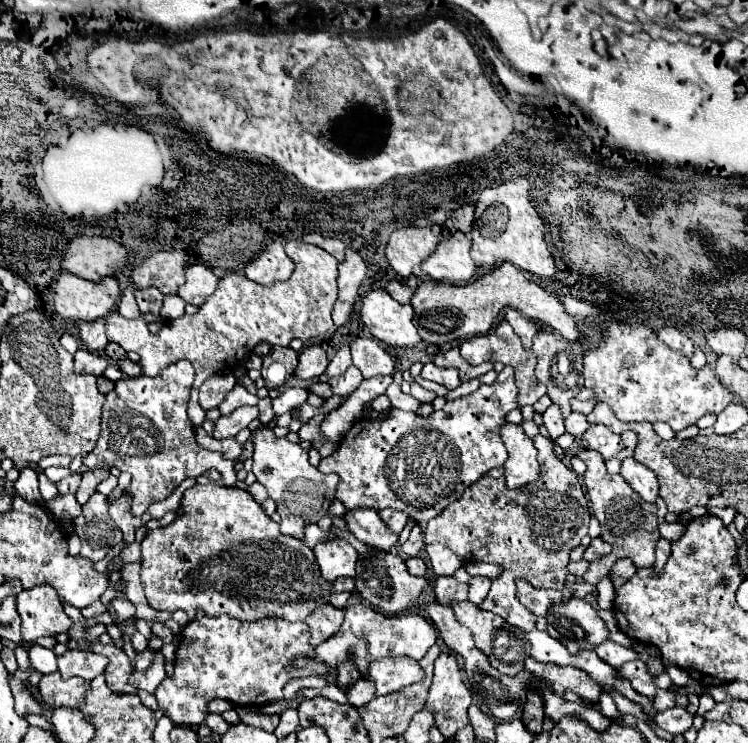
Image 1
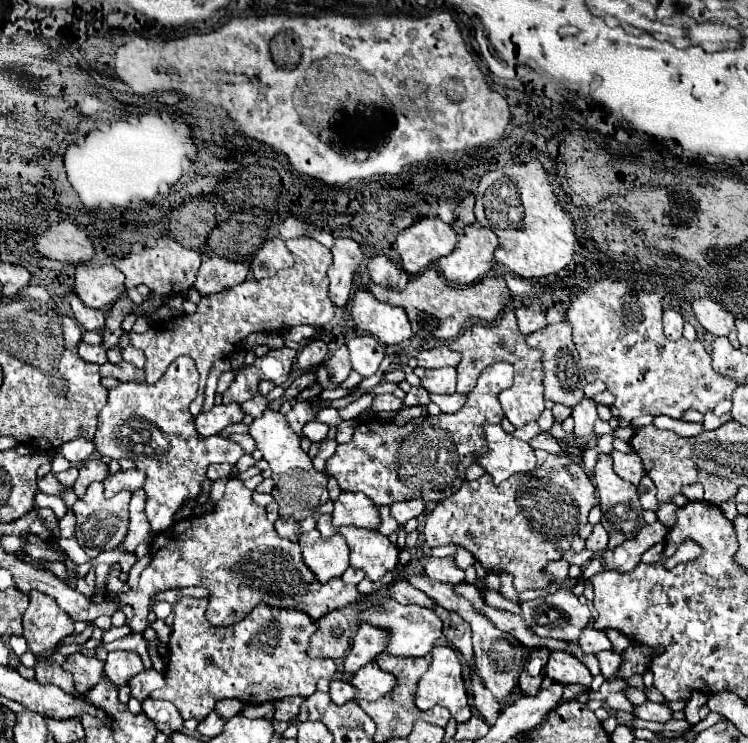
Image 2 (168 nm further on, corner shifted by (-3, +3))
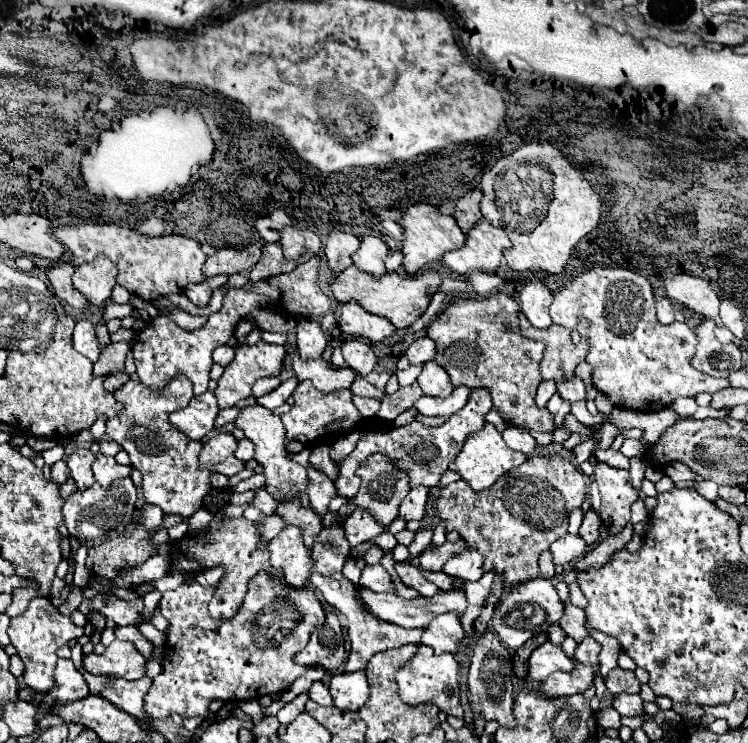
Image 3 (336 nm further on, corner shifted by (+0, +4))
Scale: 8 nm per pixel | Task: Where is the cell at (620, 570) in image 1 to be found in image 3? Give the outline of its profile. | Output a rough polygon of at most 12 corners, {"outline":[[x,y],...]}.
{"outline":[[633,530],[603,540],[573,564],[575,572],[589,572],[611,562]]}

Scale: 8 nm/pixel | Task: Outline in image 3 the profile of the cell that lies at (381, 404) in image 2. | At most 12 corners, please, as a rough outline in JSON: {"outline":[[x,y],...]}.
{"outline":[[353,396],[353,404],[363,418],[379,412],[381,400]]}

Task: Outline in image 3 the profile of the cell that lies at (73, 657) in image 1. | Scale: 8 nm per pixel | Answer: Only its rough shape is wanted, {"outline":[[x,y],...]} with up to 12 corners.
{"outline":[[59,658],[57,684],[41,698],[39,718],[55,702],[89,696],[89,686],[71,658]]}

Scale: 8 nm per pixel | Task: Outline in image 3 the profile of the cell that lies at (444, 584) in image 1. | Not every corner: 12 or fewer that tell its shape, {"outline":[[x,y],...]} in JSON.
{"outline":[[463,540],[429,546],[419,556],[423,570],[439,572],[451,556],[463,552]]}

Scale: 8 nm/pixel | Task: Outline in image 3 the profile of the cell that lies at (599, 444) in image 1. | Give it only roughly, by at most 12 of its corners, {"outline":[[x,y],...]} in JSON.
{"outline":[[579,378],[557,384],[557,392],[571,404],[585,400],[585,384]]}

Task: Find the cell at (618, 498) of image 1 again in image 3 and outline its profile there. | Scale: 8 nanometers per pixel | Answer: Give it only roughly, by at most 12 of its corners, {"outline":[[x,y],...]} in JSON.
{"outline":[[595,464],[601,520],[611,536],[639,498],[629,470]]}

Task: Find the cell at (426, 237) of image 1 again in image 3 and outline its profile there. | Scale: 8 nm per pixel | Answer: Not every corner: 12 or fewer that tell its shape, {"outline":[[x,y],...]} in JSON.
{"outline":[[429,204],[403,218],[403,268],[417,274],[465,244],[451,216]]}

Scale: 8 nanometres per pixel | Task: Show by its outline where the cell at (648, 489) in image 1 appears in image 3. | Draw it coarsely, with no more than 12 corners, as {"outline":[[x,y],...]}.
{"outline":[[613,448],[597,450],[599,462],[629,470],[629,458]]}

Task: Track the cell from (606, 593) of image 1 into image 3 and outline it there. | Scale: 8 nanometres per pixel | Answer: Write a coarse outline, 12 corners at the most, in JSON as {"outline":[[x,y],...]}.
{"outline":[[565,604],[559,626],[575,642],[589,636],[585,610]]}

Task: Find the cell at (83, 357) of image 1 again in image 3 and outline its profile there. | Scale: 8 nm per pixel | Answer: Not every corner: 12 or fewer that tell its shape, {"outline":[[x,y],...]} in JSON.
{"outline":[[79,320],[73,348],[97,362],[101,348],[95,326]]}

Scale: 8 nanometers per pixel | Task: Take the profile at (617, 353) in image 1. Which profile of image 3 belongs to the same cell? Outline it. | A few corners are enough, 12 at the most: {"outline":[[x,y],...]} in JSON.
{"outline":[[627,268],[573,278],[551,304],[587,320],[585,362],[617,408],[657,412],[729,388],[691,368],[687,324],[655,318]]}

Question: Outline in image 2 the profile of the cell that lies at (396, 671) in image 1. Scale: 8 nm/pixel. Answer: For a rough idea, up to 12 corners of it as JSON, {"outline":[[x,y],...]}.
{"outline":[[370,661],[350,677],[354,701],[376,701],[396,687]]}

